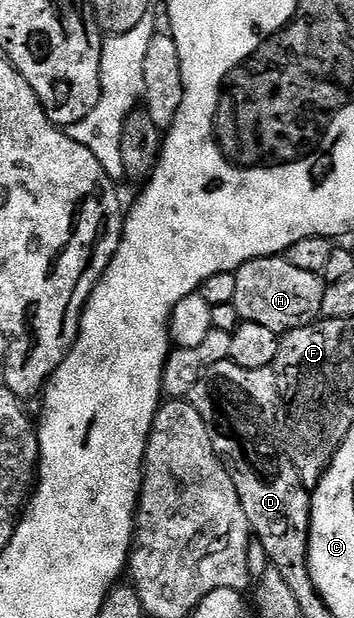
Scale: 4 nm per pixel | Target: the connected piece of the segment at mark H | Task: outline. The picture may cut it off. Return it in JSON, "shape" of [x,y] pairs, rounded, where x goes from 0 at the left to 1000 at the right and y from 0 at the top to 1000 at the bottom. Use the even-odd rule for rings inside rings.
{"shape":[[[799,411],[695,422],[667,434],[661,443],[672,463],[661,466],[653,490],[661,500],[672,500],[686,521],[774,532],[774,539],[797,545],[814,536],[873,529],[907,515],[918,453],[904,445],[864,442],[864,435],[839,435],[833,429],[819,429]]]}

